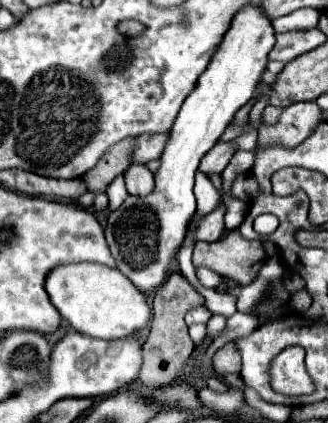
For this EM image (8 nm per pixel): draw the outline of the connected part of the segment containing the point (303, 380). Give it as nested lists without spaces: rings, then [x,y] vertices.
[[[290,346],[279,353],[270,365],[270,387],[280,395],[306,395],[310,393],[310,377],[306,373],[305,351]]]

